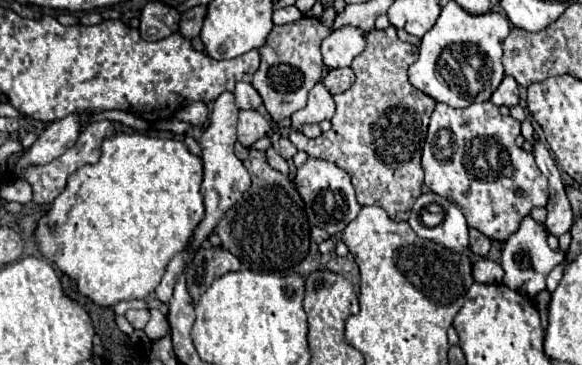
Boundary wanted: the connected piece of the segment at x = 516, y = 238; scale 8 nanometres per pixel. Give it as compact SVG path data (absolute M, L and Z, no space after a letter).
M525 217L519 231L513 233L505 243L503 243L503 257L501 257L501 267L505 271L503 275L503 285L509 289L515 289L527 297L535 297L545 289L545 279L551 273L555 265L559 265L565 259L559 251L551 251L547 245L547 229L537 223L533 217Z

